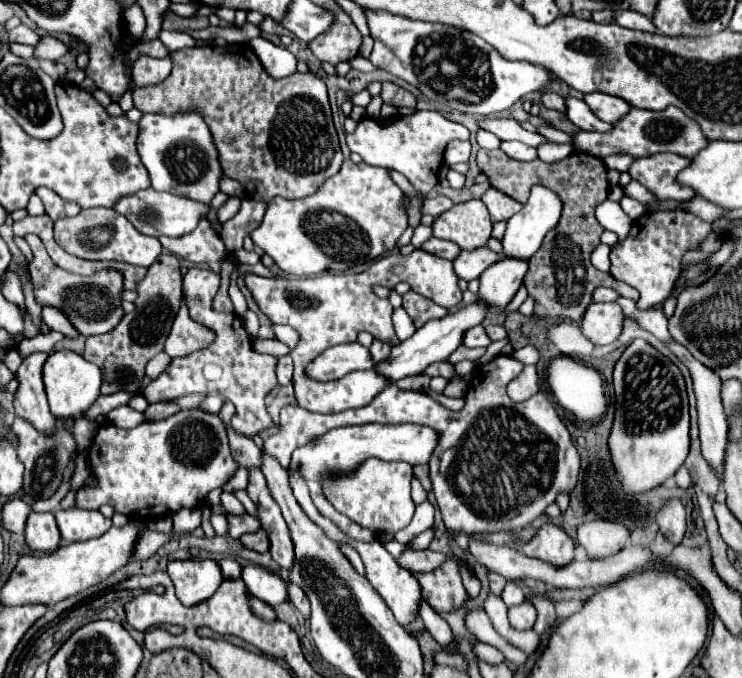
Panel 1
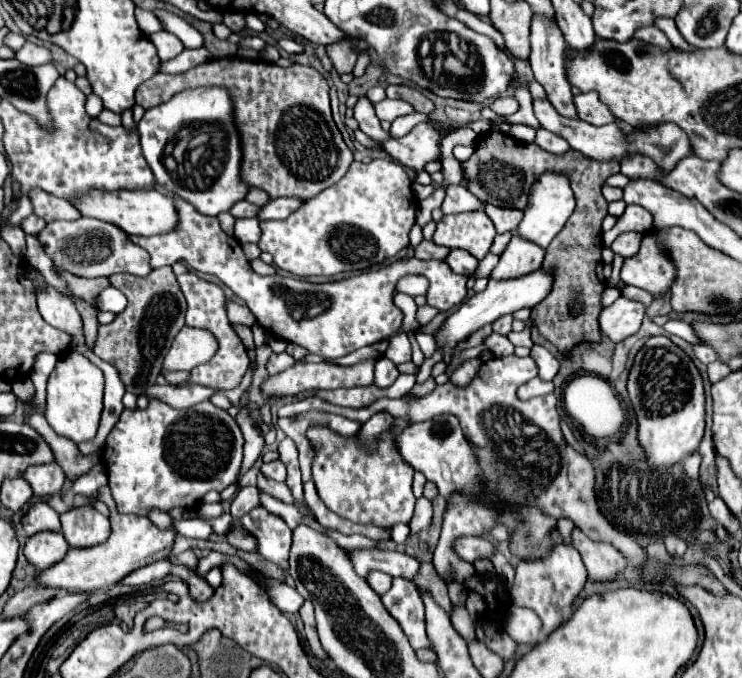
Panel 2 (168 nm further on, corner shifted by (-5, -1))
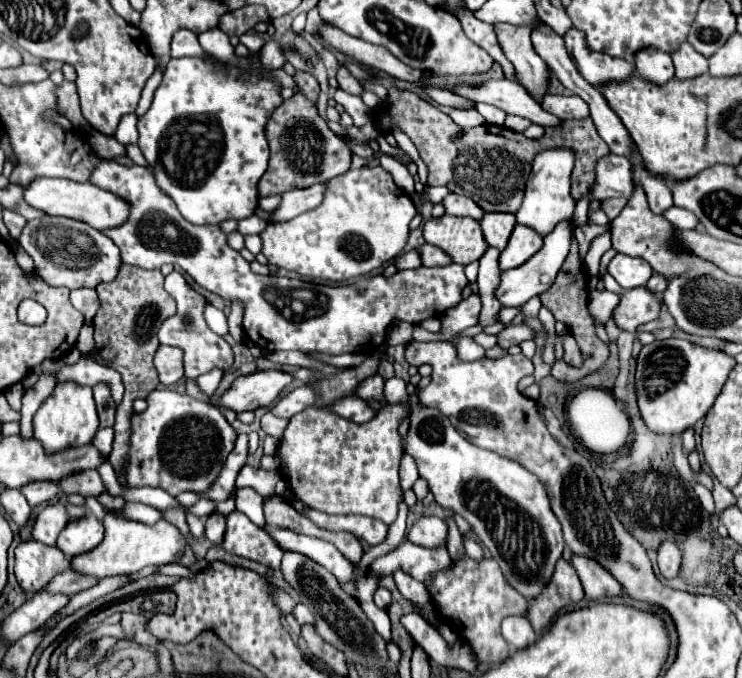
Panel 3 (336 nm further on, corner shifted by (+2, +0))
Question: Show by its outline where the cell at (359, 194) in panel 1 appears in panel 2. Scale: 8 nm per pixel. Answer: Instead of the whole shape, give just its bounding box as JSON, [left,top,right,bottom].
[257,158,415,278]

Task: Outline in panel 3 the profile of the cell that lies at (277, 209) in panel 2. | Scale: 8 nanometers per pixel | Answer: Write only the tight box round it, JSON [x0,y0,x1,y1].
[270,183,324,221]

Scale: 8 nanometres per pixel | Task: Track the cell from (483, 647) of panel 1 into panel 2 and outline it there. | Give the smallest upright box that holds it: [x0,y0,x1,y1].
[451,606,475,642]

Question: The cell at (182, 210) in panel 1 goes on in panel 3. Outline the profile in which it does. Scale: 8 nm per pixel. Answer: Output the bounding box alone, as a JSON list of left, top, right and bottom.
[24,177,132,231]

